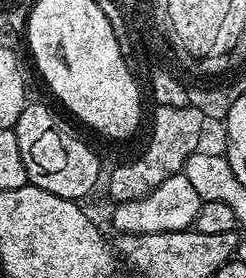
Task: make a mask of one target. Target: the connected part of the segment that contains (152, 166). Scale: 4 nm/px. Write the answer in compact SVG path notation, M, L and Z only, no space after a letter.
M192 104L187 106L161 106L153 108L153 129L149 132L149 145L138 160L121 164L109 176L109 192L114 201L138 200L155 190L167 178L178 175L184 169L187 158L202 147L201 131L207 127L204 114Z

